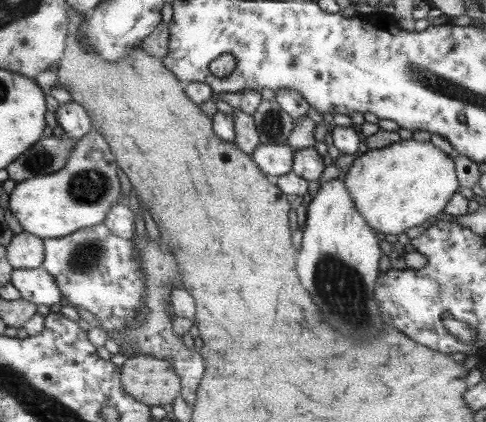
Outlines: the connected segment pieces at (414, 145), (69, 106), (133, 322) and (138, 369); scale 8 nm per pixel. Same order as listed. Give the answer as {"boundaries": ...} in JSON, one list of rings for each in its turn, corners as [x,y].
{"boundaries":[[[[412,139],[362,153],[352,162],[343,182],[367,223],[376,232],[396,236],[443,212],[460,186],[454,155],[440,151],[430,141]]],[[[76,101],[62,103],[56,113],[59,125],[72,138],[80,140],[95,128],[88,110]]],[[[104,222],[83,228],[63,239],[44,241],[47,246],[44,266],[54,276],[72,305],[84,307],[100,318],[101,327],[109,333],[109,337],[115,332],[138,328],[145,278],[141,272],[135,239],[116,236]]],[[[136,354],[123,365],[123,383],[136,400],[164,406],[180,396],[181,380],[174,369],[168,360]]]]}

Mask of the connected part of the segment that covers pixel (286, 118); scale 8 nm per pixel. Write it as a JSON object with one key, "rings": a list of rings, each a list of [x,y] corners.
{"rings":[[[261,100],[253,120],[262,144],[288,144],[288,137],[296,126],[296,122],[274,100]]]}

